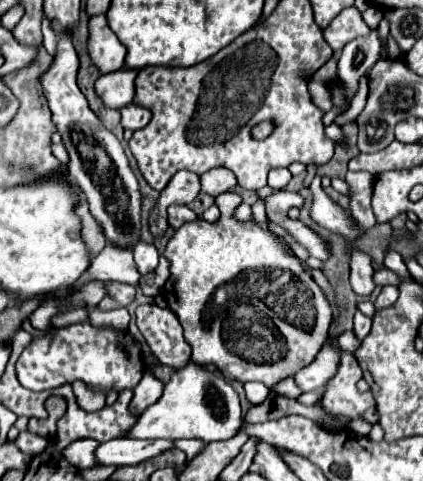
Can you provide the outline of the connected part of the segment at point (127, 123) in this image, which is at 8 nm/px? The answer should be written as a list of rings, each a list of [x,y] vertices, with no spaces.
[[[130,103],[122,109],[122,127],[124,129],[130,129],[130,131],[142,129],[146,123],[150,123],[150,119],[152,119],[152,113],[136,103]]]

